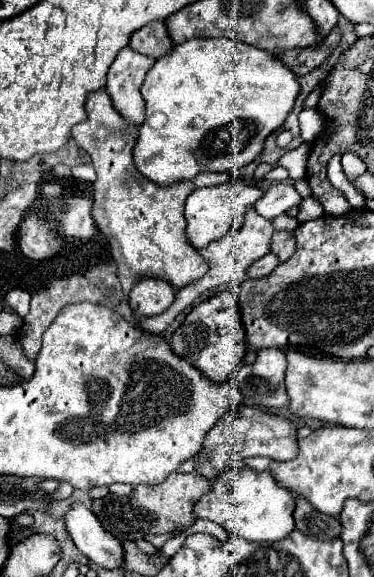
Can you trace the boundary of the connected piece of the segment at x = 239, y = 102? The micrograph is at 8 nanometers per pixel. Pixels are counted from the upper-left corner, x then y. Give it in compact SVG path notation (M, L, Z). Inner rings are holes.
M195 37L175 45L173 51L153 63L141 85L141 95L147 103L147 119L143 127L139 127L139 137L133 147L135 167L143 177L161 187L195 179L201 171L221 173L239 169L261 153L267 135L271 135L293 109L297 93L297 75L263 49L227 37Z

